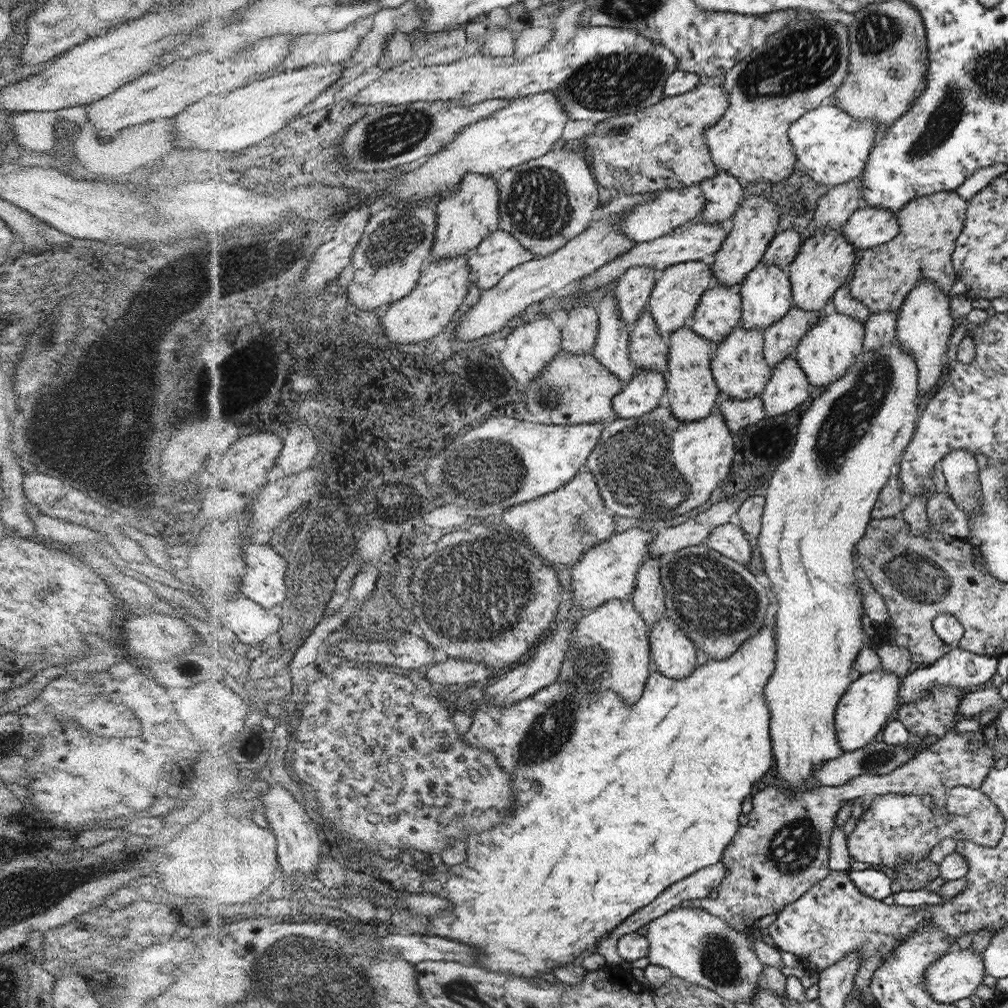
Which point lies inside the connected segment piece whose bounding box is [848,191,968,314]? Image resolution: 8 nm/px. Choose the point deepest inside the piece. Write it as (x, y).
(930, 225)

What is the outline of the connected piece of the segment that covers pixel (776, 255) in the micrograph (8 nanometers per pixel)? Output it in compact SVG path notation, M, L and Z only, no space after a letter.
M778 230L774 240L763 256L762 263L772 263L787 270L799 254L802 237L795 230Z

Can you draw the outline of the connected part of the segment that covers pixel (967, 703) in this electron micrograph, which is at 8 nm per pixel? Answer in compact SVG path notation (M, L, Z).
M986 686L982 689L974 690L960 701L959 714L967 717L979 717L986 711L996 709L996 718L1006 709L1006 700L1001 698L999 688Z

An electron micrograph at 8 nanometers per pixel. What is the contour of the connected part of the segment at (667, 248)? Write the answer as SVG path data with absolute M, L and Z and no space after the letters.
M698 219L690 221L660 238L636 243L626 255L621 255L616 261L612 261L604 267L600 267L593 274L578 280L578 290L576 292L584 292L586 290L589 293L588 296L596 294L596 291L601 291L604 284L608 284L609 281L618 280L619 276L622 276L629 268L634 266L648 266L664 270L666 267L679 263L702 261L706 256L718 254L727 235L722 224L704 224L704 222L700 222Z

